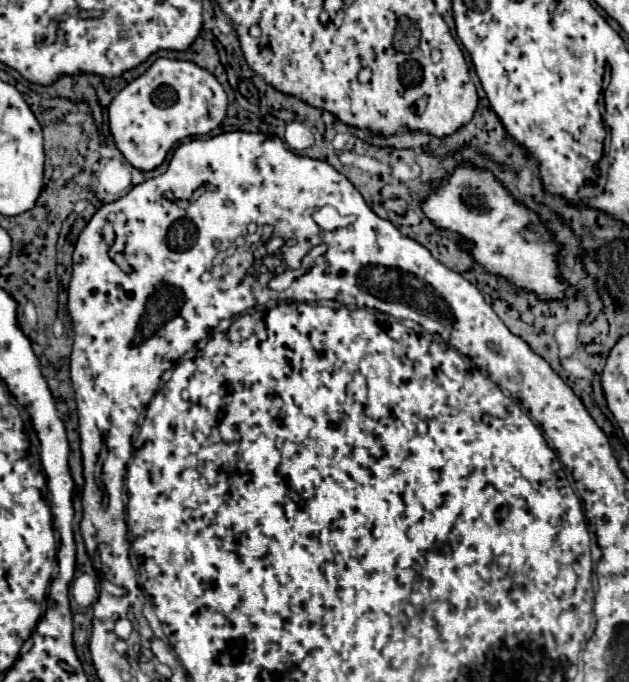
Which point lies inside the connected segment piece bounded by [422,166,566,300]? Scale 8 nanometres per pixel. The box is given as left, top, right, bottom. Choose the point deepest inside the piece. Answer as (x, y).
(510, 241)

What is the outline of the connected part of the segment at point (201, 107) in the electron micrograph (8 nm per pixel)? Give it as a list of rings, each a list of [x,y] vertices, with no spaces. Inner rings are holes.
[[[158,58],[140,78],[126,84],[108,108],[110,132],[116,148],[138,170],[156,170],[170,148],[186,136],[202,136],[220,126],[226,116],[228,96],[222,84],[204,68]]]

